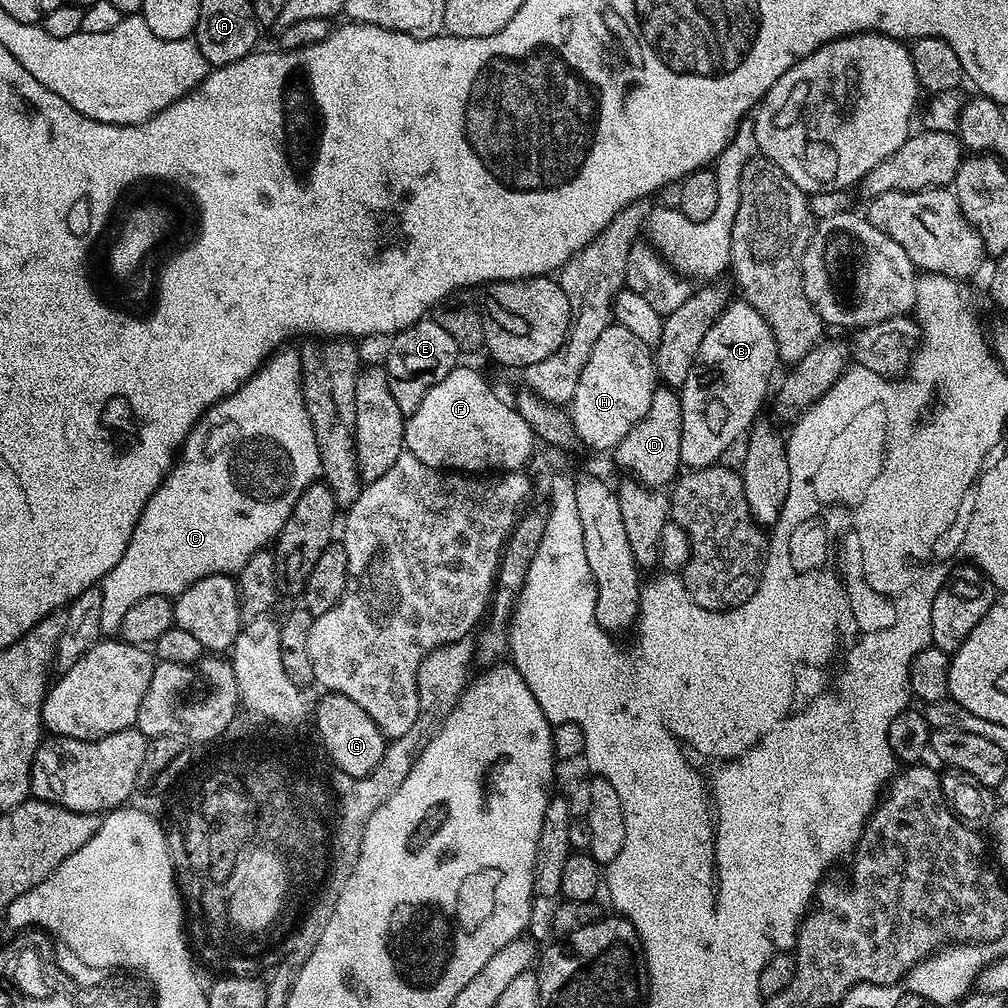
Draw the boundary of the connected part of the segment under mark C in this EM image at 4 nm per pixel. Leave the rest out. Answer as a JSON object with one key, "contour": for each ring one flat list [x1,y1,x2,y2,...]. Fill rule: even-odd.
{"contour":[[284,351,273,352,263,366,238,391,207,408,200,421,188,432,188,437,185,438,177,455,176,463,169,470,165,480,160,483,158,490,154,490,150,502,146,502,146,506,134,526,130,542,126,546,126,554,122,554,118,566,114,566,114,570,110,570,110,574,106,574,98,585,102,594,101,633,119,633,122,618,126,618,126,610,130,610,130,606,142,602,142,598,150,598,150,594,162,594,175,598,190,586,194,586,194,582,198,582,207,576,213,576,214,574,226,576,239,573,240,568,246,566,246,562,250,562,250,558,254,558,254,554,265,551,275,541,276,535,279,534,286,522,286,518,290,518,290,510,294,506,294,502,298,502,298,498,302,498,302,490,306,490,311,484,317,483,320,476,320,459,318,458,318,442,314,442,314,426,310,422,310,414,306,414,306,402,302,394,300,379,304,373,304,368,300,364,299,351]]}

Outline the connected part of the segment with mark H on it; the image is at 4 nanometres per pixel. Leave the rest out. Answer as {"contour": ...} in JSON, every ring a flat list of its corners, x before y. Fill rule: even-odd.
{"contour":[[615,322,608,324,598,342,594,342,586,366,582,366,570,405,574,430,578,430,581,445,600,452,615,449,646,414,657,387,653,349,631,330,626,330,626,326]]}

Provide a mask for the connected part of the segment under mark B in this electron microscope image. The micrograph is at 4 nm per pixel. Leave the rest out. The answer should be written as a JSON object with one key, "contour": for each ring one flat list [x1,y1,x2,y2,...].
{"contour":[[733,299,726,311,714,322,714,326,706,330,706,338,702,338,702,346,698,346,698,354,692,363,690,374,678,392,682,412,680,463,685,469,708,468,717,463,721,459,720,455,756,423,776,364,778,365,776,343,766,318,759,316,747,300]]}

